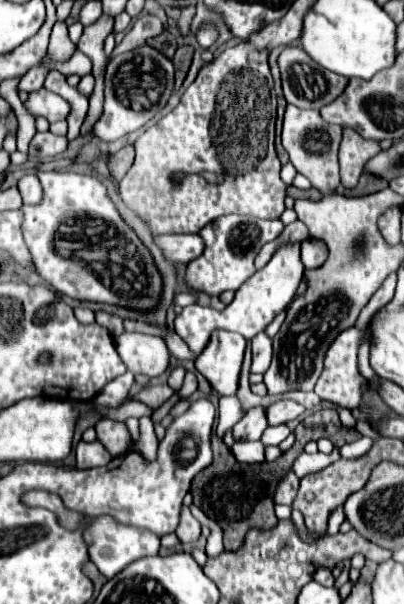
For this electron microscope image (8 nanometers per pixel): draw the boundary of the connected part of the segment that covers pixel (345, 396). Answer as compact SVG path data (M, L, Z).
M350 327L346 331L342 331L330 345L330 349L326 351L324 357L324 369L322 375L314 387L314 393L324 399L324 401L332 401L340 407L346 409L354 409L362 405L362 387L366 387L366 379L358 373L356 367L356 355L358 355L358 341L360 341L362 333L356 327Z

